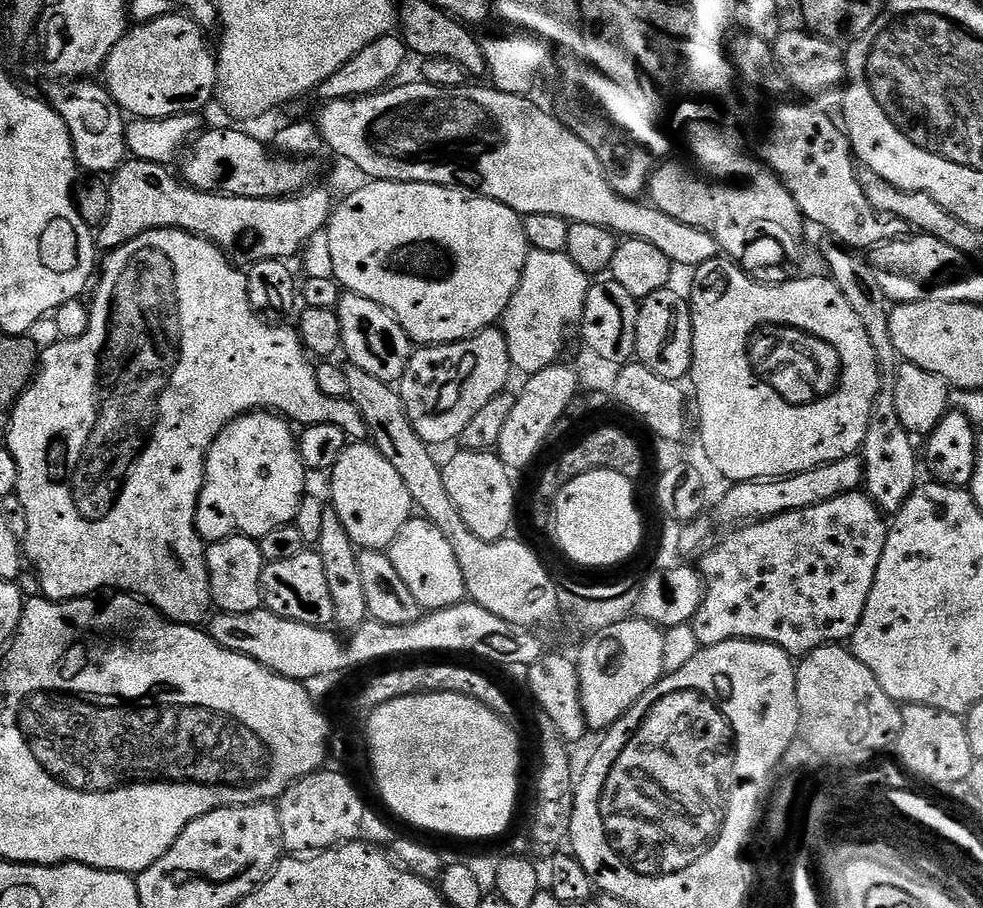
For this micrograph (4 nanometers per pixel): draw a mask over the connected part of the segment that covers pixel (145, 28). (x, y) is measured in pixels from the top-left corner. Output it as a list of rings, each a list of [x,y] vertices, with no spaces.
[[[173,14],[154,22],[129,27],[114,50],[110,50],[102,69],[103,75],[108,75],[106,87],[129,117],[157,120],[183,112],[200,114],[208,103],[213,103],[216,94],[216,57],[213,49],[208,49],[208,44],[204,41],[205,33],[196,25],[195,20],[184,16]]]

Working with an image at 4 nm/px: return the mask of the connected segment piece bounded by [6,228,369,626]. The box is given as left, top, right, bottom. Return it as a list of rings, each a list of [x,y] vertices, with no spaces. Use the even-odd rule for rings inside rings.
[[[155,228],[111,249],[105,256],[108,257],[105,260],[103,257],[98,283],[95,285],[96,297],[90,300],[90,326],[86,334],[73,340],[60,339],[54,346],[41,351],[32,383],[20,395],[20,401],[12,412],[6,447],[14,454],[14,462],[18,462],[16,495],[22,502],[22,510],[26,510],[28,527],[22,537],[24,555],[27,563],[36,567],[36,576],[40,579],[45,600],[78,600],[100,594],[96,592],[103,588],[116,588],[112,590],[131,594],[151,604],[161,616],[176,624],[200,626],[209,619],[214,605],[204,557],[206,544],[196,530],[196,507],[204,485],[204,463],[214,438],[218,438],[218,434],[222,434],[230,422],[257,410],[275,412],[297,425],[300,423],[300,426],[338,426],[338,430],[347,434],[352,442],[367,441],[368,427],[358,406],[354,406],[351,400],[339,400],[322,394],[316,377],[316,364],[310,359],[309,353],[304,351],[299,331],[295,327],[284,328],[288,326],[280,322],[269,322],[252,309],[252,303],[248,300],[247,275],[205,236],[195,236],[192,232],[183,232],[181,228]]]

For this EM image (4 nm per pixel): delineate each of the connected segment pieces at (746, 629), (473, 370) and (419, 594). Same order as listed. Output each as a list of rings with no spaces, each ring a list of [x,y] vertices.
[[[858,491],[830,498],[830,502],[818,506],[748,522],[729,531],[732,533],[720,545],[709,547],[699,557],[704,597],[691,622],[698,642],[709,648],[723,640],[760,640],[778,646],[793,658],[803,658],[816,648],[851,641],[858,622],[862,622],[888,530],[885,513],[868,495]]]
[[[499,327],[484,328],[477,336],[459,340],[453,344],[430,344],[420,346],[413,351],[410,362],[406,366],[404,376],[398,381],[398,391],[406,414],[425,444],[448,444],[459,441],[460,436],[470,426],[470,418],[490,402],[499,392],[509,387],[508,379],[514,376],[514,369],[510,362],[510,350],[506,346],[506,338]]]
[[[427,518],[407,520],[402,530],[398,530],[398,538],[394,538],[386,551],[394,570],[398,570],[398,578],[406,582],[406,590],[414,594],[414,602],[418,602],[421,609],[440,611],[466,600],[468,591],[462,578],[462,566],[458,566],[458,557],[454,555],[454,546],[450,546],[446,534]]]

